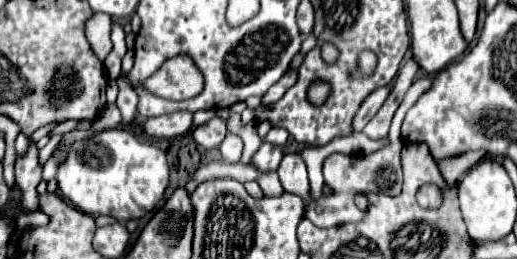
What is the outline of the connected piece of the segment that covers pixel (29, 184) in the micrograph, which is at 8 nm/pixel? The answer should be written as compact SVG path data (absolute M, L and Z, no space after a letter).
M32 145L32 159L16 159L16 185L22 191L20 207L28 213L38 209L36 185L42 179L42 167L38 165L38 149Z

